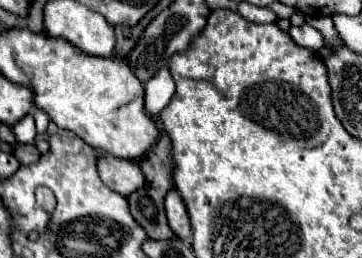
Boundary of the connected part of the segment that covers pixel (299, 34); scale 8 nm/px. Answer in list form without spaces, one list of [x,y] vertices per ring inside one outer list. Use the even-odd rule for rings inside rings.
[[[301,25],[301,27],[291,27],[289,29],[289,35],[293,37],[293,41],[309,51],[319,51],[323,47],[323,35],[313,29],[311,25]]]

